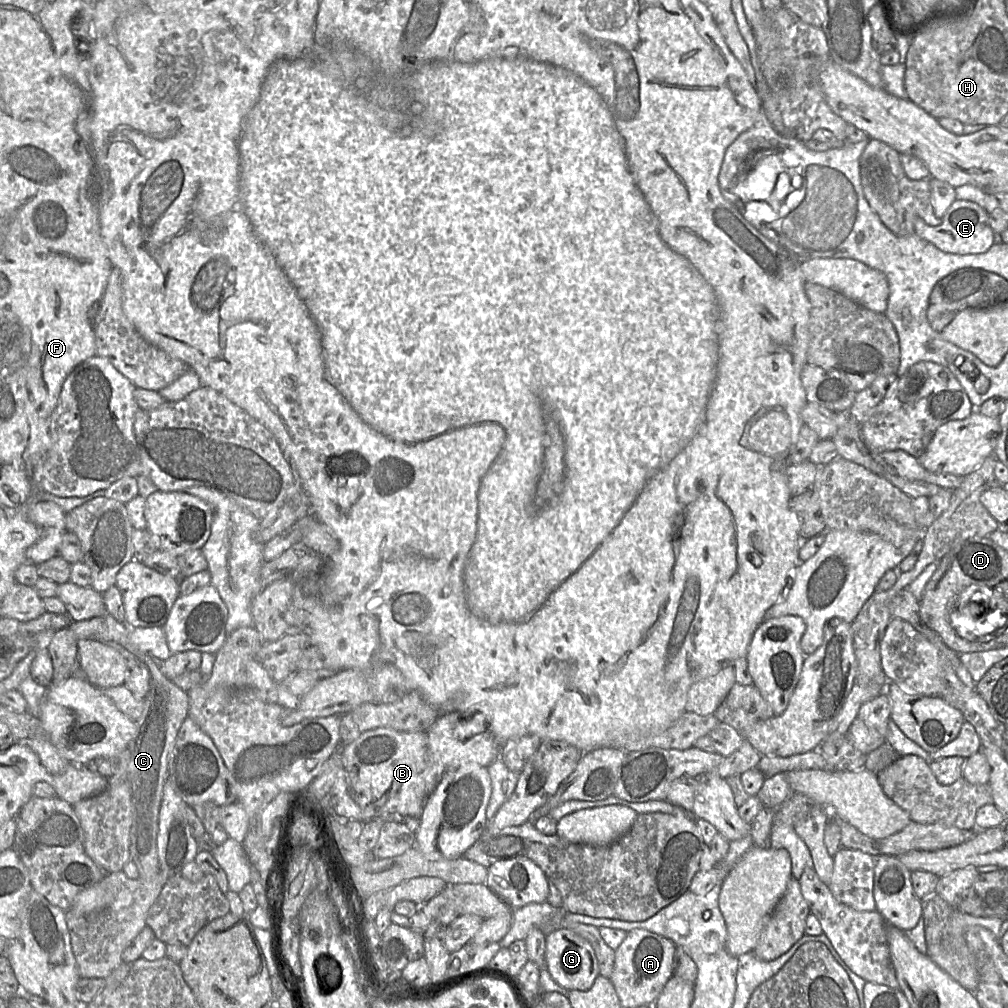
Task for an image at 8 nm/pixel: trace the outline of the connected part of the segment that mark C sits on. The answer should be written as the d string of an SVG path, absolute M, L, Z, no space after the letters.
M106 613L103 615L108 630L108 642L105 643L116 649L126 660L135 660L138 665L144 668L149 675L149 692L144 699L144 710L136 721L137 734L120 754L118 759L96 758L85 766L92 771L107 778L109 784L127 784L131 793L132 825L130 830L130 856L139 870L139 876L143 879L152 878L160 872L160 862L157 851L157 834L159 810L163 797L164 784L169 777L168 757L174 746L178 731L188 716L189 696L188 693L179 688L172 680L166 678L161 670L162 662L157 662L146 653L138 650L129 640L129 629L125 623L117 621L113 616Z

